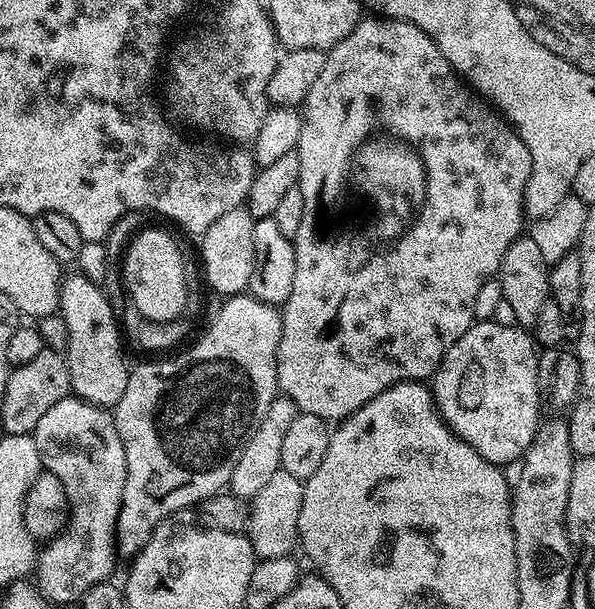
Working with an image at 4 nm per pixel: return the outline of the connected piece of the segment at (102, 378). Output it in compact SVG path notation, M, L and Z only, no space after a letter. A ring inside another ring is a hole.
M81 272L67 273L62 280L58 308L67 326L67 344L64 357L68 364L70 389L73 397L82 398L103 408L113 408L128 388L131 367L126 366L118 322L106 294L97 281Z

